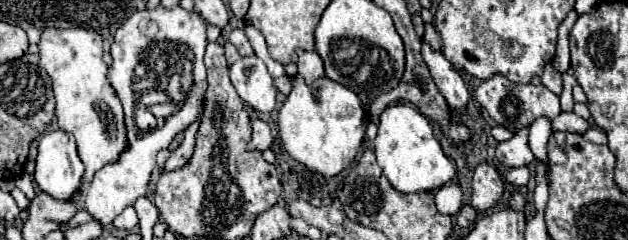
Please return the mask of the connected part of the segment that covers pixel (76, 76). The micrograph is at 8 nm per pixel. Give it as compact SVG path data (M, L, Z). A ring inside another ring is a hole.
M83 27L45 29L39 41L41 67L53 79L53 93L57 99L59 129L73 133L77 151L85 165L85 183L89 183L105 163L113 163L125 149L125 123L121 101L113 95L107 81L107 65L103 63L103 39L99 33Z

